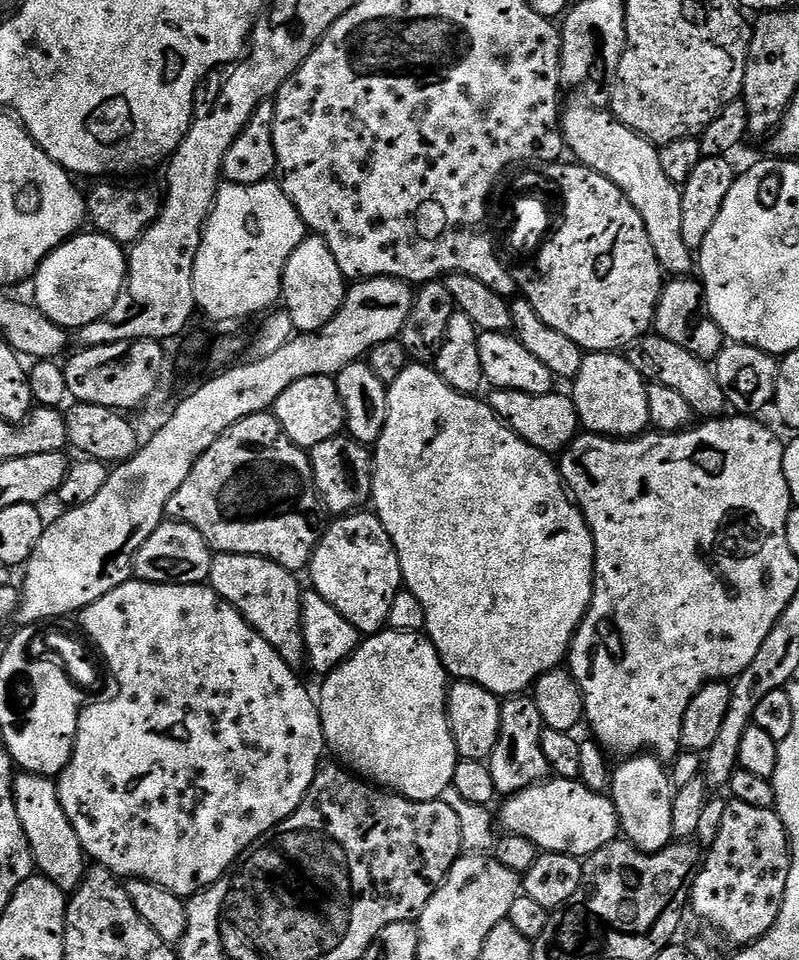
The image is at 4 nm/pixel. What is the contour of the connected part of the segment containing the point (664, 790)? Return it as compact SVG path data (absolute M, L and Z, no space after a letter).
M632 754L621 760L624 761L617 768L615 765L610 776L610 795L620 819L620 831L623 839L627 840L629 844L633 844L639 852L662 850L673 843L674 840L671 830L673 825L674 785L669 769L651 754Z

